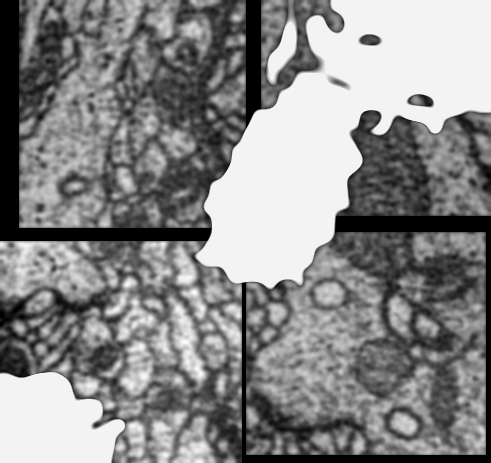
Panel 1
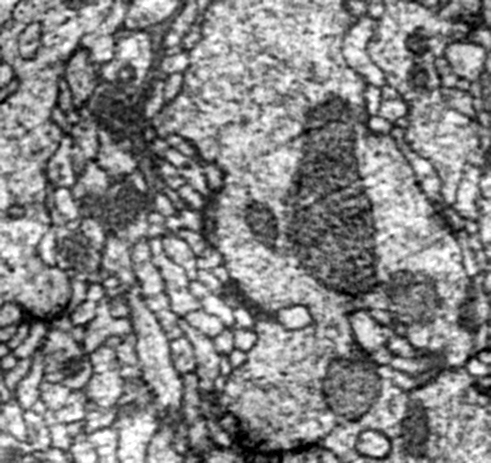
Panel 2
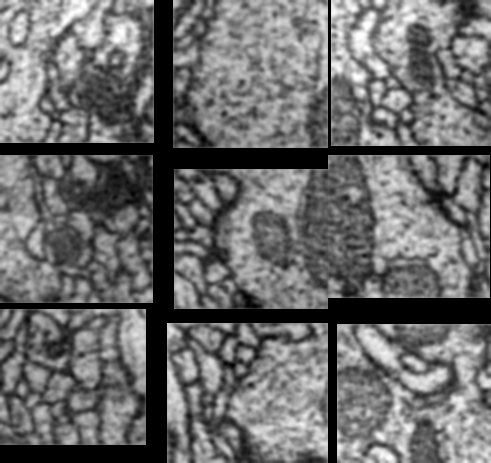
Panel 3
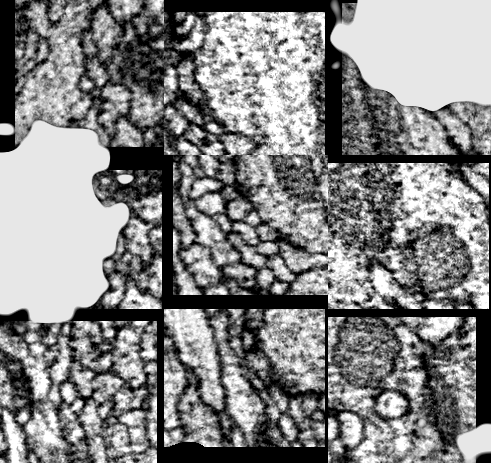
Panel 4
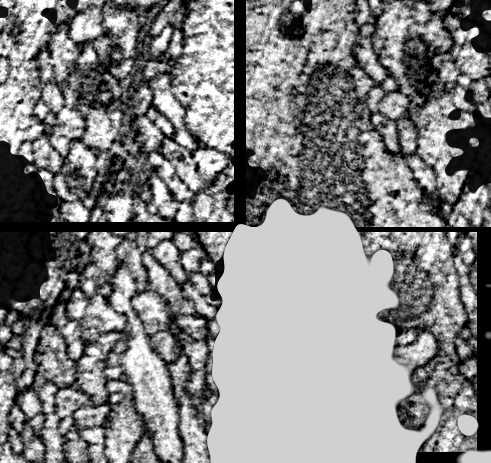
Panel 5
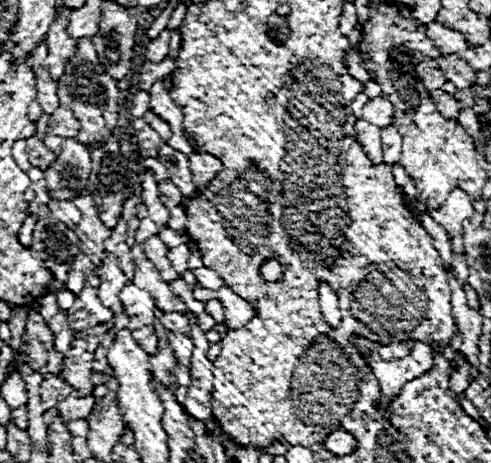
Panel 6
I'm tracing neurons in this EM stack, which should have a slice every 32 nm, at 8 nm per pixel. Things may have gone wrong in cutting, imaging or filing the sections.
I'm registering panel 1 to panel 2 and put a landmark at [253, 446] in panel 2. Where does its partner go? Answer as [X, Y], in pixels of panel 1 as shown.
[282, 422]

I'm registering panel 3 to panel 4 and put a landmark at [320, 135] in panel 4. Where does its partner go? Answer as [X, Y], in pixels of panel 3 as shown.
[313, 180]

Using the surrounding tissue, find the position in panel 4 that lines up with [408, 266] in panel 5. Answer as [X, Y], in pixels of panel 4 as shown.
[447, 236]

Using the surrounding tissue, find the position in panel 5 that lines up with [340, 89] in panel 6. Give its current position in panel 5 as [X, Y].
[356, 84]

